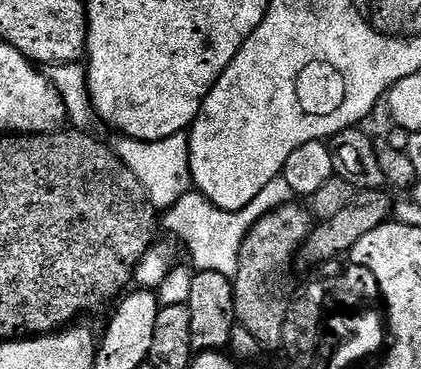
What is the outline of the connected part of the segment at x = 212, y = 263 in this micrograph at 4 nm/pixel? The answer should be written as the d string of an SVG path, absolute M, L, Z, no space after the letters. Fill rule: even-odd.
M276 187L263 189L246 207L233 213L223 212L211 205L195 191L185 193L176 205L163 214L164 221L184 240L188 253L192 256L193 270L201 274L215 274L229 279L236 276L236 263L240 260L240 247L246 235L267 213L279 209L282 204L281 190ZM280 192L280 193L279 193ZM196 268L196 269L195 269Z

